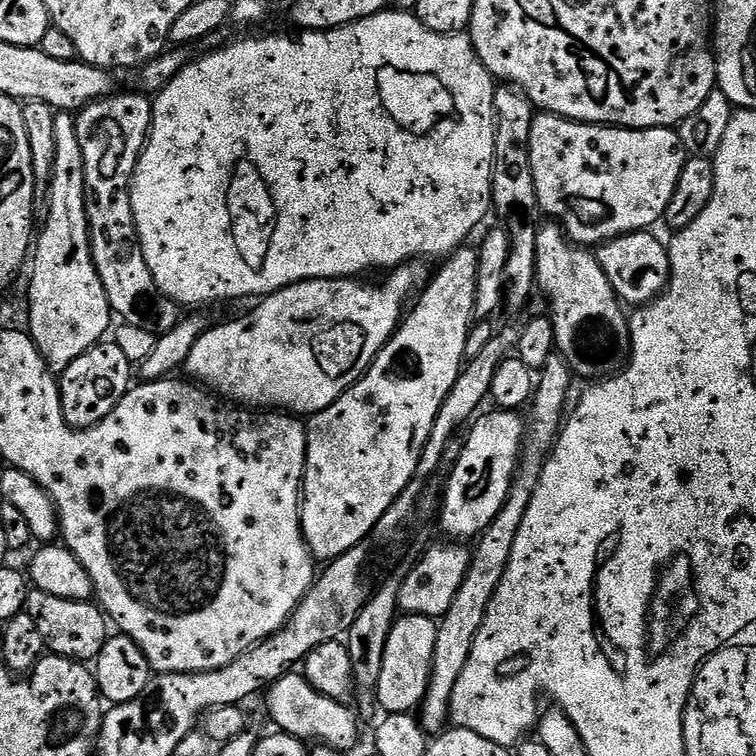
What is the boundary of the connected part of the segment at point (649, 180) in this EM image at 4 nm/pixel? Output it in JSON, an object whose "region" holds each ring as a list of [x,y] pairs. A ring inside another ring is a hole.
{"region":[[[540,114],[532,121],[530,130],[530,166],[534,170],[534,186],[538,194],[540,211],[564,229],[565,236],[577,246],[599,246],[607,240],[617,240],[629,232],[643,232],[651,229],[651,224],[660,224],[666,206],[670,206],[670,198],[674,198],[674,190],[678,186],[678,178],[682,174],[682,166],[686,159],[683,142],[679,131],[671,128],[618,128],[602,124],[582,124],[578,120],[567,120],[565,116]]]}

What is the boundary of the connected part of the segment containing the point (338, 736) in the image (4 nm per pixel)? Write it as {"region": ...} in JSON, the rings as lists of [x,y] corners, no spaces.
{"region":[[[299,671],[287,672],[275,680],[267,689],[267,696],[268,716],[281,732],[288,732],[305,742],[319,742],[329,748],[337,748],[342,754],[348,754],[360,740],[360,724],[355,714],[348,709],[349,705],[326,698],[326,694],[318,694],[318,690],[314,690],[314,686],[310,686],[308,679]]]}

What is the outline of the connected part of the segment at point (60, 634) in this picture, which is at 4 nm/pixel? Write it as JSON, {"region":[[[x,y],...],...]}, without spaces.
{"region":[[[32,590],[28,593],[26,611],[30,618],[34,618],[38,634],[42,634],[45,649],[53,656],[65,656],[67,660],[81,662],[95,661],[110,637],[110,624],[103,611],[95,603],[87,600],[54,598],[54,594]]]}

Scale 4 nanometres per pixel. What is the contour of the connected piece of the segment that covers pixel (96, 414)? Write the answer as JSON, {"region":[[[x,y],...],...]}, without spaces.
{"region":[[[108,343],[95,344],[90,350],[86,350],[86,354],[82,354],[82,358],[74,358],[74,362],[70,362],[70,366],[64,372],[59,373],[62,414],[71,428],[89,428],[106,420],[114,410],[114,406],[118,406],[118,402],[126,395],[128,389],[133,387],[134,364],[128,361],[127,354],[118,345]]]}

